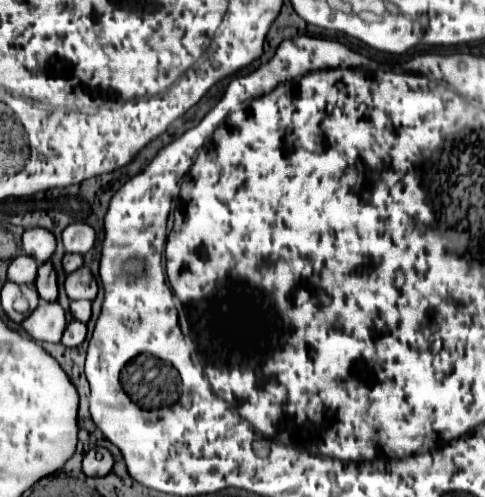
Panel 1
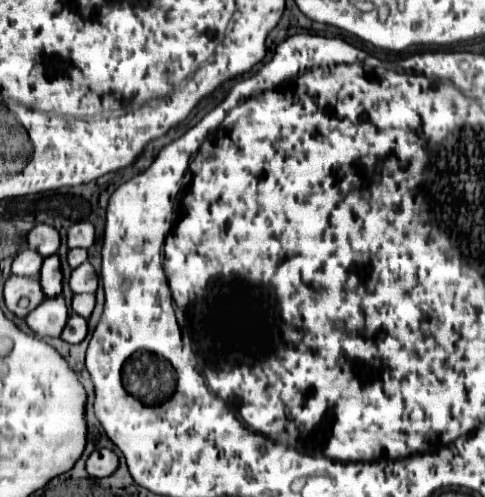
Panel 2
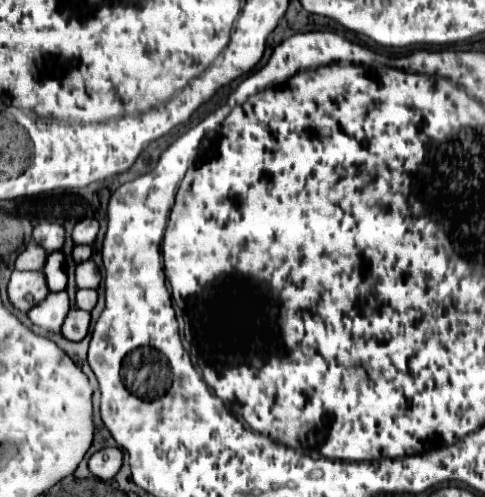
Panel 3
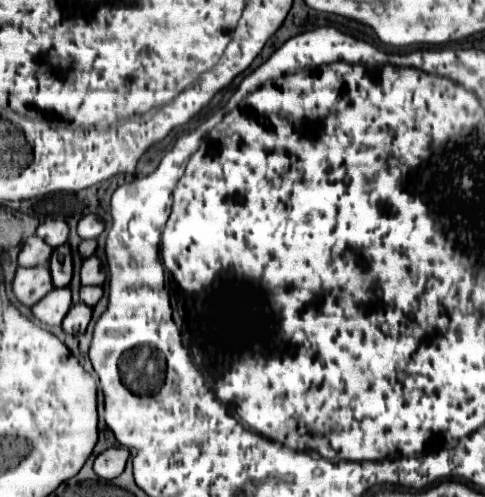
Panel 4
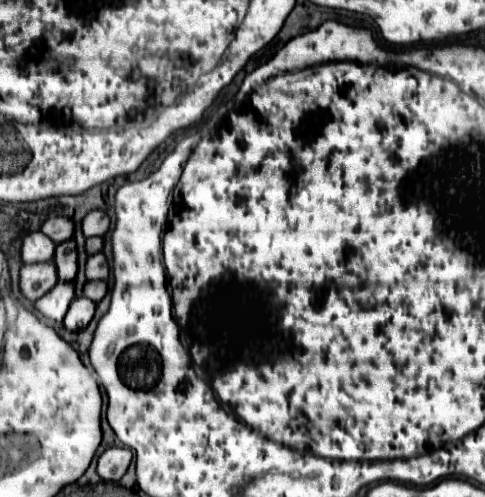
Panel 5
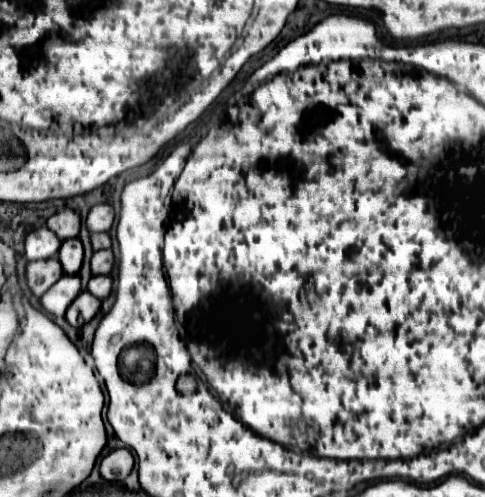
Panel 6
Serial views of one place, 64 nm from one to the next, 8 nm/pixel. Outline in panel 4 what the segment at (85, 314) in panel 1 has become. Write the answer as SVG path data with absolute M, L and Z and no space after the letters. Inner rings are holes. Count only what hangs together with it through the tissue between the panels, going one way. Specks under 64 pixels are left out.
M82 286L80 300L88 306L96 306L96 302L102 298L102 294L104 294L102 286Z

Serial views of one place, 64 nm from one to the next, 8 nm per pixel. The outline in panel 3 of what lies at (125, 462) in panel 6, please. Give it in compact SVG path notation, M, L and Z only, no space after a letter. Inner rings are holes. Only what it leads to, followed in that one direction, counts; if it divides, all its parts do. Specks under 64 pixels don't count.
M104 448L90 458L88 466L90 472L100 480L110 480L120 472L122 462L124 462L124 452L120 448Z

